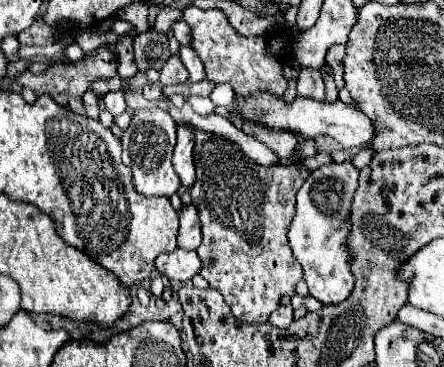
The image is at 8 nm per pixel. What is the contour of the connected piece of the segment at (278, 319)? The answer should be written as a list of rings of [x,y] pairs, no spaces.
[[[280,305],[280,307],[270,315],[268,321],[270,321],[272,325],[280,327],[280,329],[290,327],[292,321],[294,321],[294,309],[292,309],[292,305]]]

